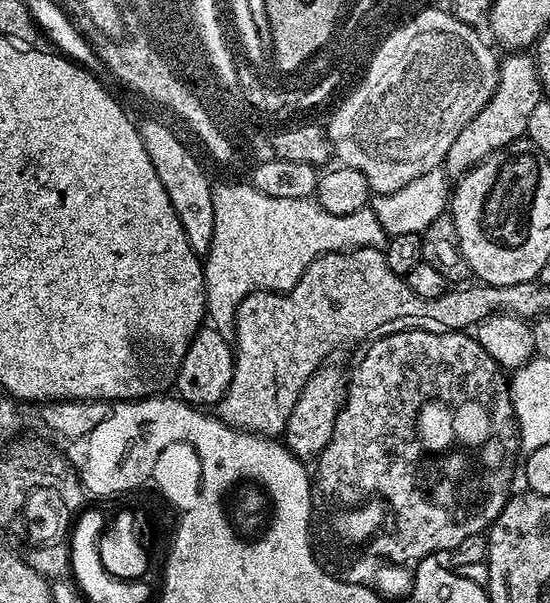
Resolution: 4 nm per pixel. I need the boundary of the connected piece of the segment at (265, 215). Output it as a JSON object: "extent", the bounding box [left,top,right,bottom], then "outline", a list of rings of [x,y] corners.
{"extent":[204,183,388,335],"outline":[[[253,183],[214,184],[212,190],[212,246],[204,257],[206,273],[206,315],[220,335],[234,335],[234,319],[240,302],[253,292],[290,292],[316,258],[326,252],[348,252],[352,248],[382,248],[388,235],[370,206],[352,214],[328,214],[313,199],[272,198],[260,194]]]}

